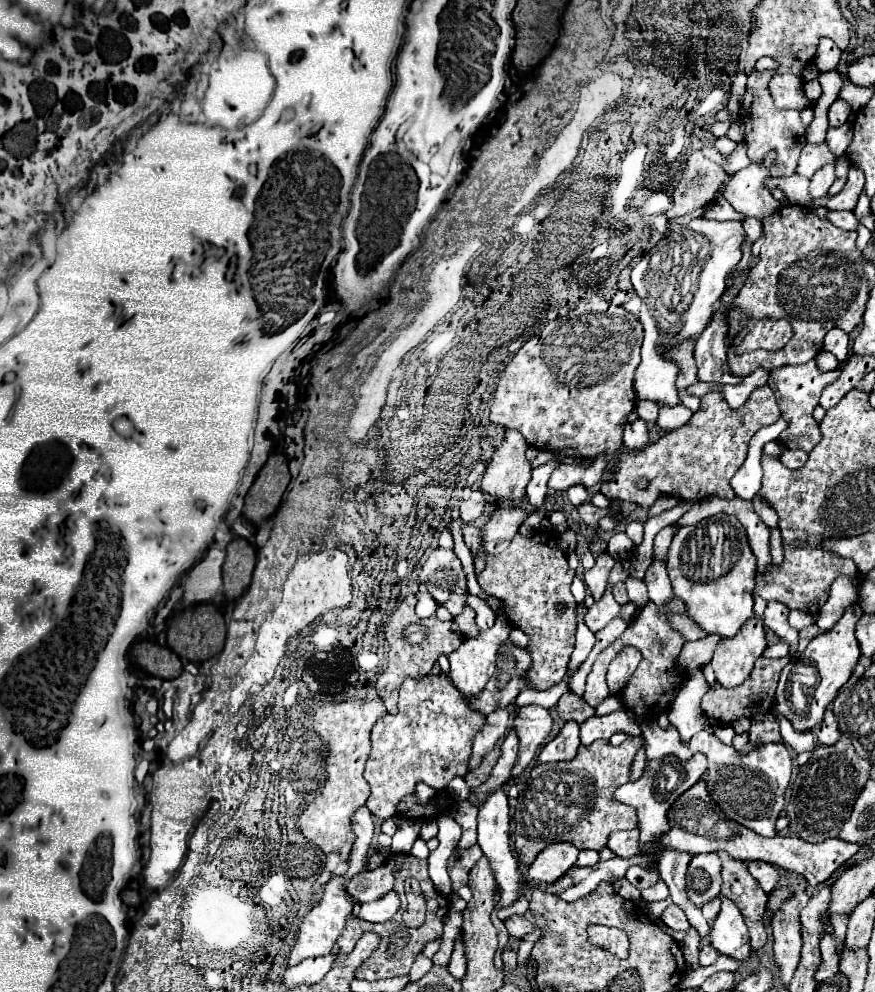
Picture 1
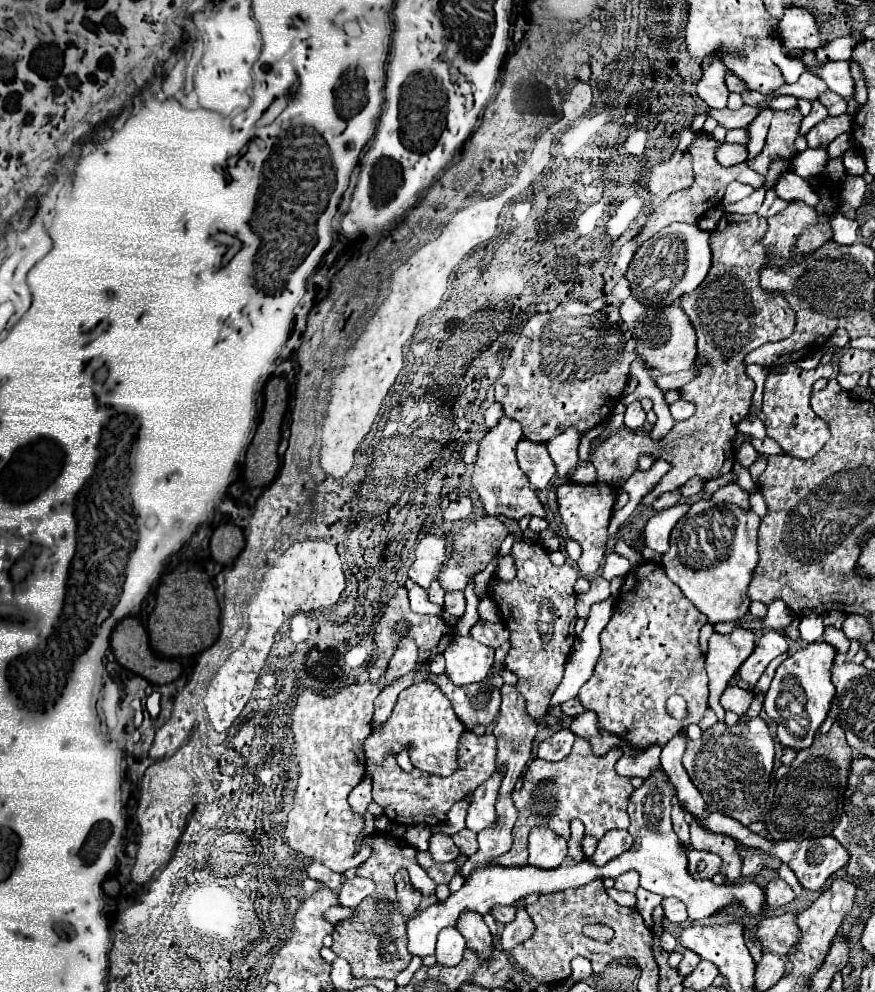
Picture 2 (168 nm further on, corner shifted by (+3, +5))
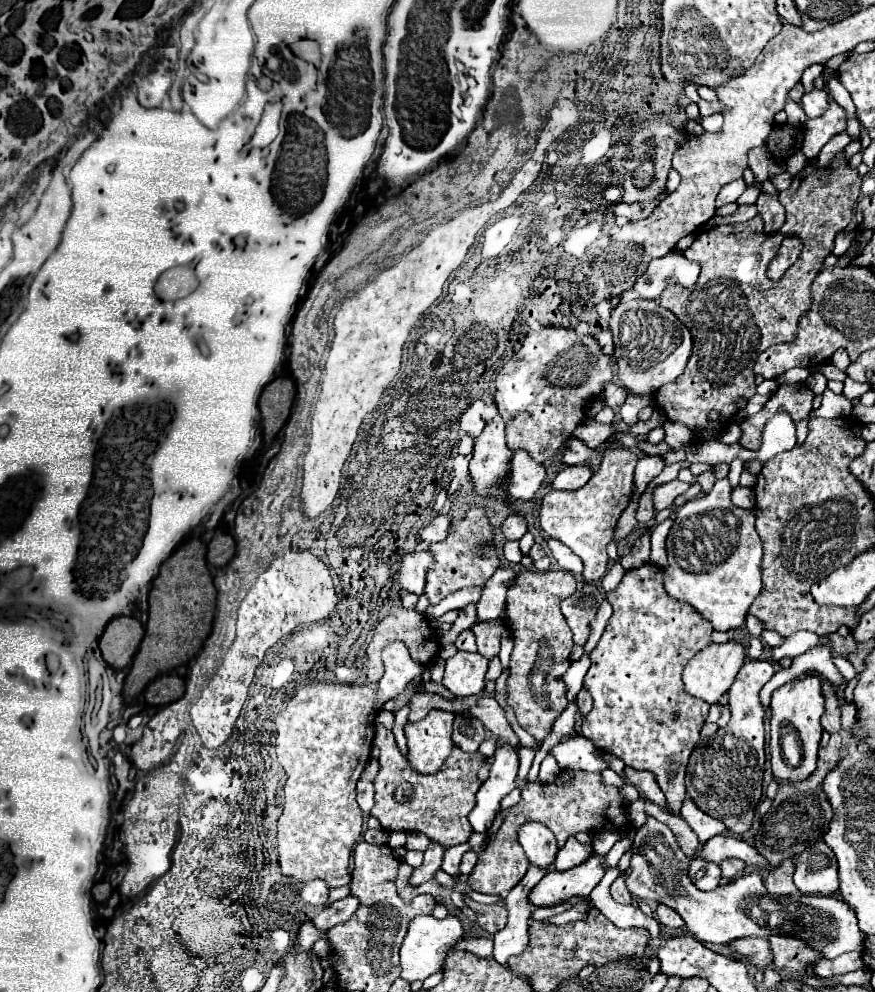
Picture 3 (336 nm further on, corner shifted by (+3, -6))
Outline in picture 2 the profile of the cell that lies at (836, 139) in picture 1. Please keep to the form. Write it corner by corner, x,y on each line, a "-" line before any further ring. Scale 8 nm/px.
812,102
812,110
804,120
802,120
802,124
800,124
800,134
806,134
812,126
816,126
820,120
824,120
828,116
828,112
826,112
826,108
820,104
820,102

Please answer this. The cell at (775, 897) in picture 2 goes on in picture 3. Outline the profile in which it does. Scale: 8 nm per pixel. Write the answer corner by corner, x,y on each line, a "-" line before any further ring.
792,859
784,861
780,867
770,871
764,885
766,885
766,891
772,895
796,895
798,889
792,883

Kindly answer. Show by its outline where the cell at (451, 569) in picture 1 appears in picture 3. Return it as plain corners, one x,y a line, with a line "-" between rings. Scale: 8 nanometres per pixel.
430,551
404,555
402,567
400,567
400,587
404,591
422,595
424,587
426,587
426,573
432,563
434,563
434,559
432,559

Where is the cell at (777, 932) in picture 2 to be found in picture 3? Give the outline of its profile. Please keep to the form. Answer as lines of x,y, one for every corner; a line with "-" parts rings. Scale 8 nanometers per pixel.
742,937
742,939
732,941
730,947
742,953
744,957
748,957
750,963
756,965
758,969
764,969
774,963
774,953
770,949
768,937

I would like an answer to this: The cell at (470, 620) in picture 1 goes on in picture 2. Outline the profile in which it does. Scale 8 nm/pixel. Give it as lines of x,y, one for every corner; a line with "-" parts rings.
448,592
444,598
444,610
456,618
460,618
464,614
466,608
466,600
462,592

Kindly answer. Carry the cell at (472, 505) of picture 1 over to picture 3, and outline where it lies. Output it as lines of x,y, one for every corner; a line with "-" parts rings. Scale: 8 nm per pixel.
438,515
430,525
426,525
426,527
422,529
420,537
422,537
422,541
426,541
428,545
434,543
434,541
442,541
442,539
446,537
450,525
452,525
452,521
450,521
448,515

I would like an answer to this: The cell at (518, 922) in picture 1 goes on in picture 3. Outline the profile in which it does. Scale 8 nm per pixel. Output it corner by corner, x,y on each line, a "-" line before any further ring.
466,899
466,903
476,911
478,925
482,929
486,929
488,933
496,933
496,931
504,929
504,925
508,921
508,909
504,905
484,905
484,903
476,903
472,899

